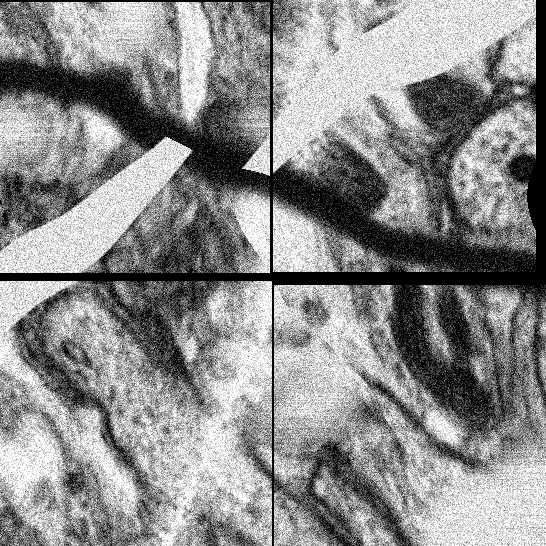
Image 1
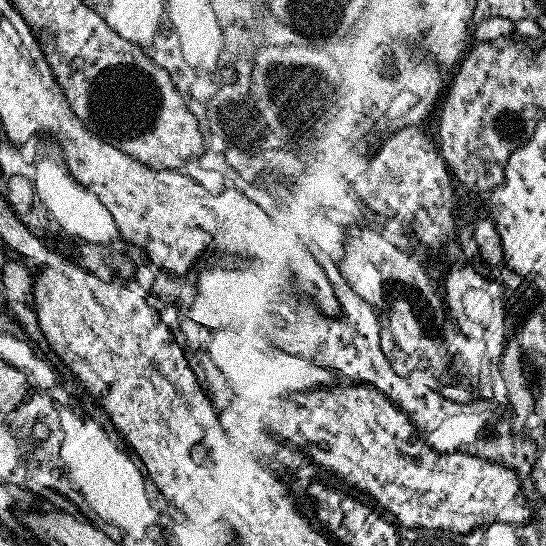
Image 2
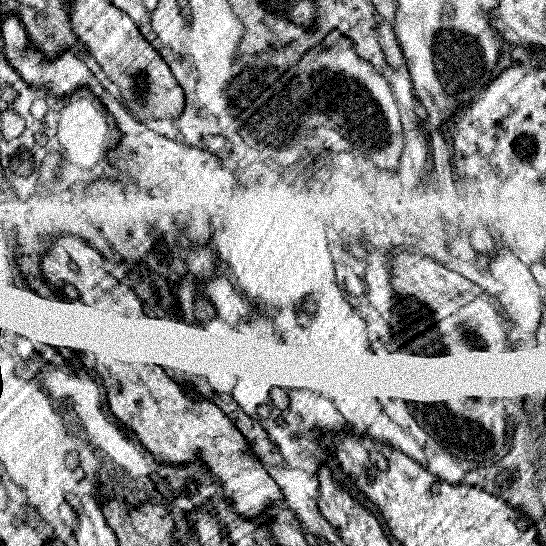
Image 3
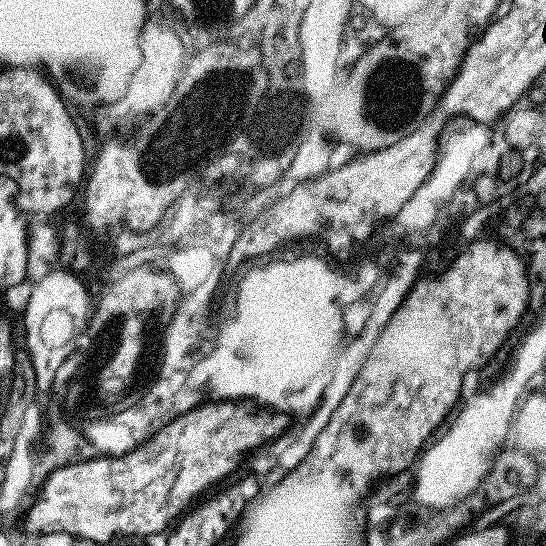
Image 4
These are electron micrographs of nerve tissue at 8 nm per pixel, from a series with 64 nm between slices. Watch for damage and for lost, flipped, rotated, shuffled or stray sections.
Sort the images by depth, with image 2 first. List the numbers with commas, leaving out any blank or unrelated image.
2, 4, 1, 3

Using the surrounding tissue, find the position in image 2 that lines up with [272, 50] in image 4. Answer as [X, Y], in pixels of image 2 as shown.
[254, 59]

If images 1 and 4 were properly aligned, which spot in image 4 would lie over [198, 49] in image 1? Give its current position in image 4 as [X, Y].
[314, 41]

